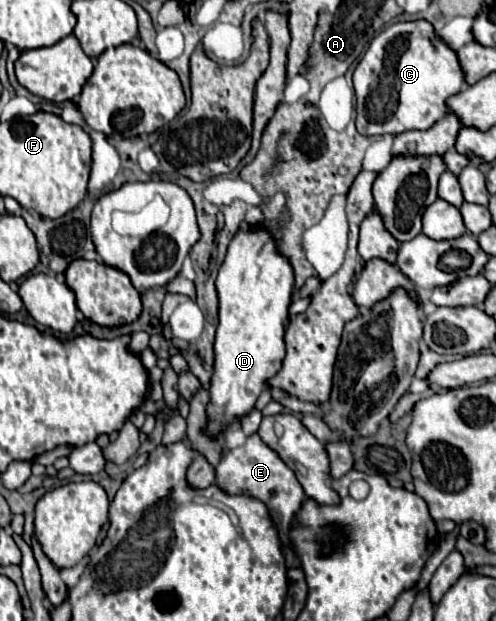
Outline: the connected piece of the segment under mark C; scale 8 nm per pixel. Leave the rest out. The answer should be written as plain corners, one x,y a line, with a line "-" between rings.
425,20
395,22
379,32
353,72
357,132
363,136
427,130
447,114
445,100
465,82
457,54
435,36

